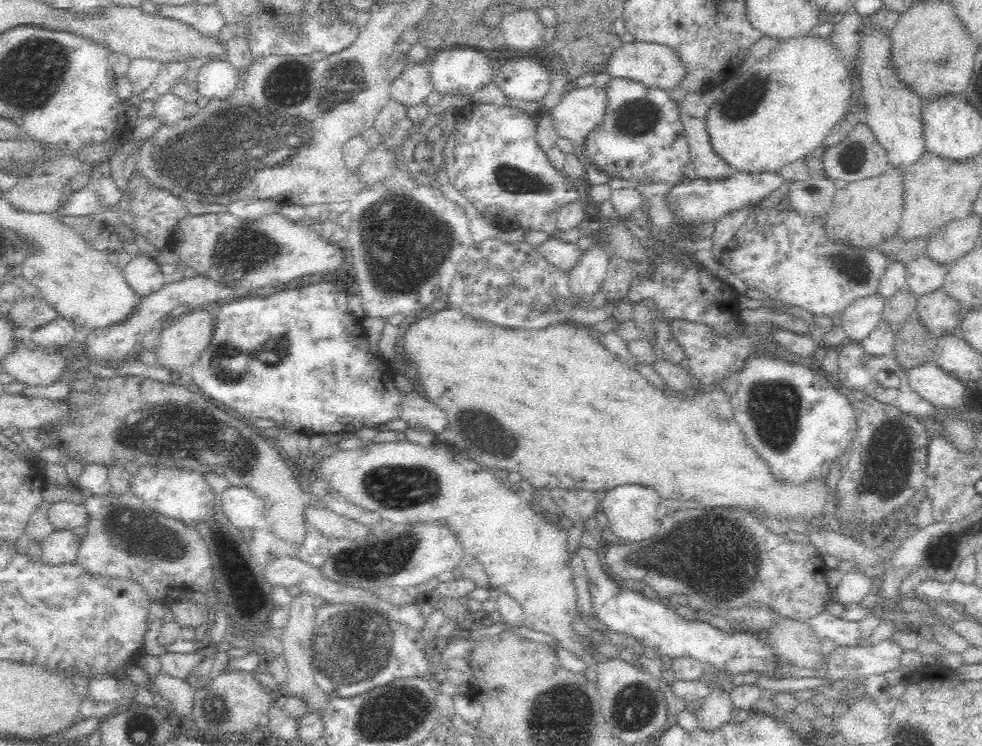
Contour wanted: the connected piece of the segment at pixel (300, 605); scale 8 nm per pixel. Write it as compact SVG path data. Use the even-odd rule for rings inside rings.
M303 594L294 599L291 606L290 620L288 626L278 635L283 645L283 653L287 662L287 678L283 683L284 689L280 697L296 697L310 713L321 713L328 704L329 696L326 691L317 683L313 666L314 654L312 643L312 632L314 627L315 613L317 612L318 602L314 602L308 594Z

